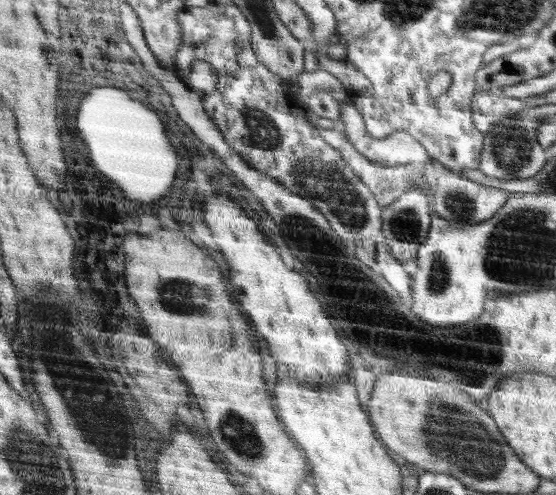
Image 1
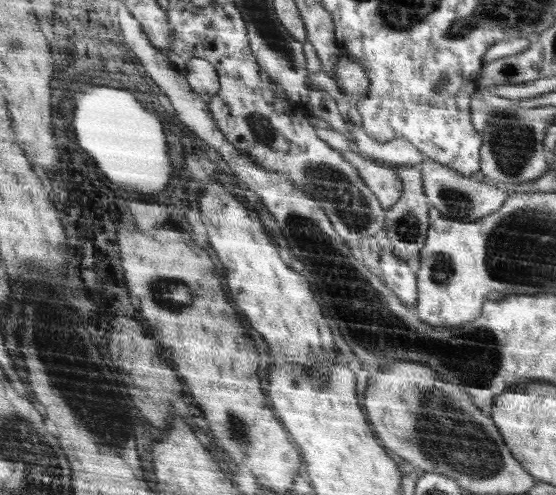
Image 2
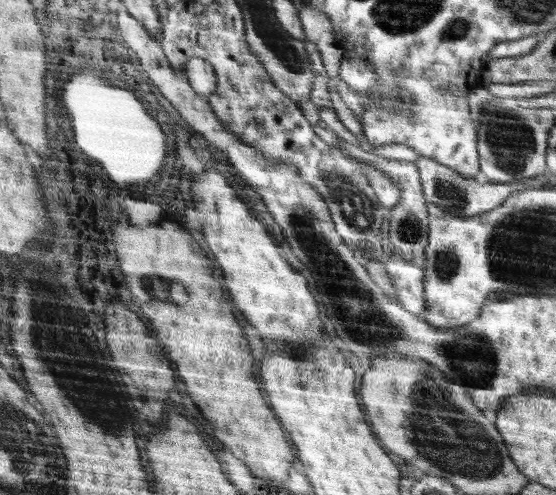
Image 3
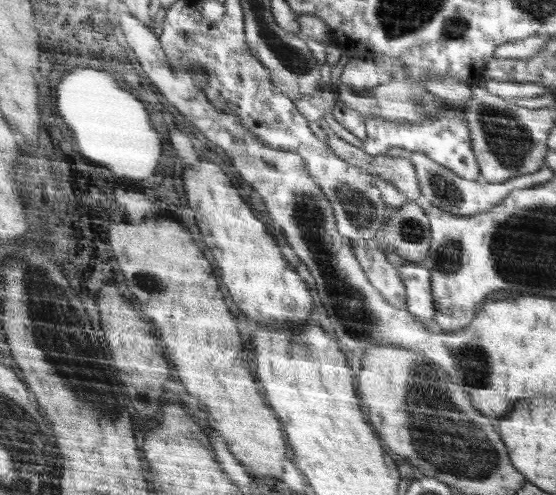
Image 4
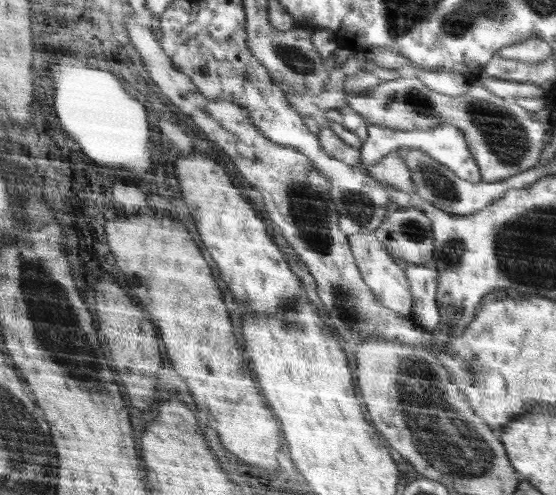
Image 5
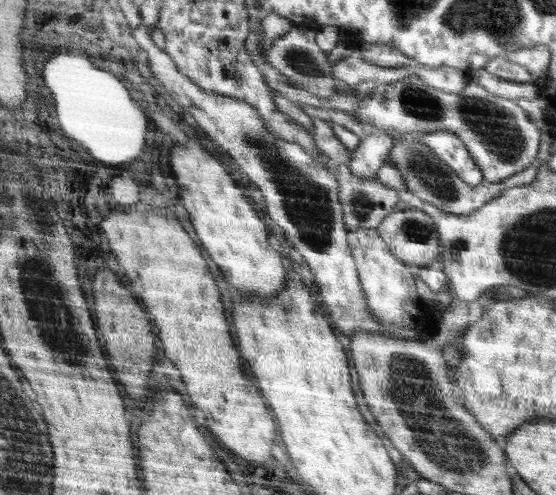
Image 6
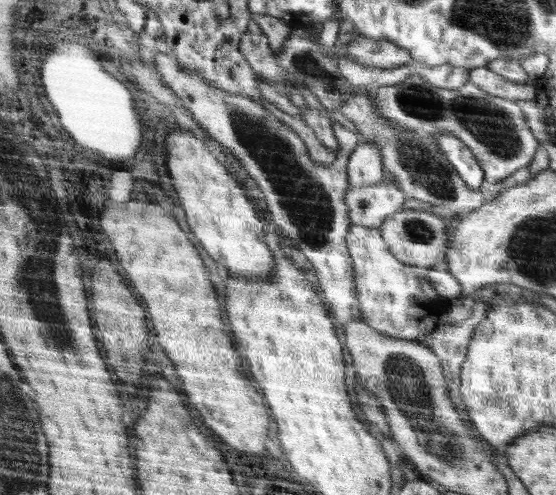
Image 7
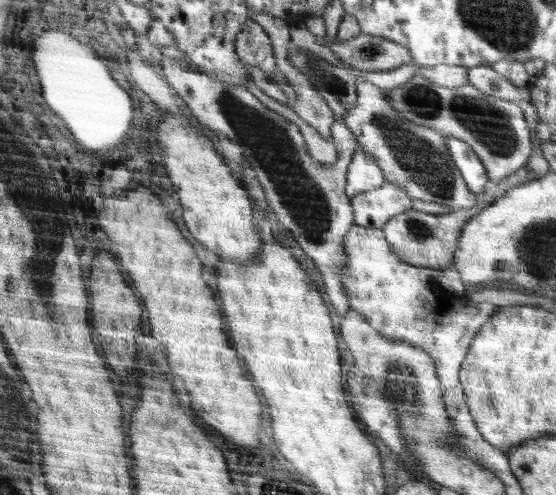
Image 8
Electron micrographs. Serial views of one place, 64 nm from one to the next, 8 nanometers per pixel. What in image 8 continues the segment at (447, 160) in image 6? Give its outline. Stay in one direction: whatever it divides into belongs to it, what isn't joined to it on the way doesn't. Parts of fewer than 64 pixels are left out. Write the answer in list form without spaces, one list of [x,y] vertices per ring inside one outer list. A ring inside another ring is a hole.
[[[450,136],[449,150],[450,154],[448,155],[453,158],[454,164],[462,172],[466,184],[481,197],[483,187],[488,182],[488,176],[480,158],[476,156],[476,153],[466,141],[454,136]]]

